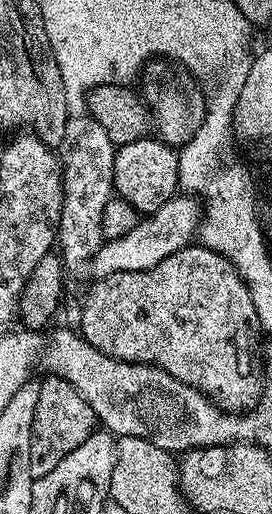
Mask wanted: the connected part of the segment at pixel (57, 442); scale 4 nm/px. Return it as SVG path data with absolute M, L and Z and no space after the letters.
M50 378L50 383L41 384L41 399L37 399L37 407L34 409L33 436L30 439L29 467L32 477L38 479L53 471L62 459L81 445L96 430L97 420L95 412L85 401L80 398L78 392L71 388L64 380Z

